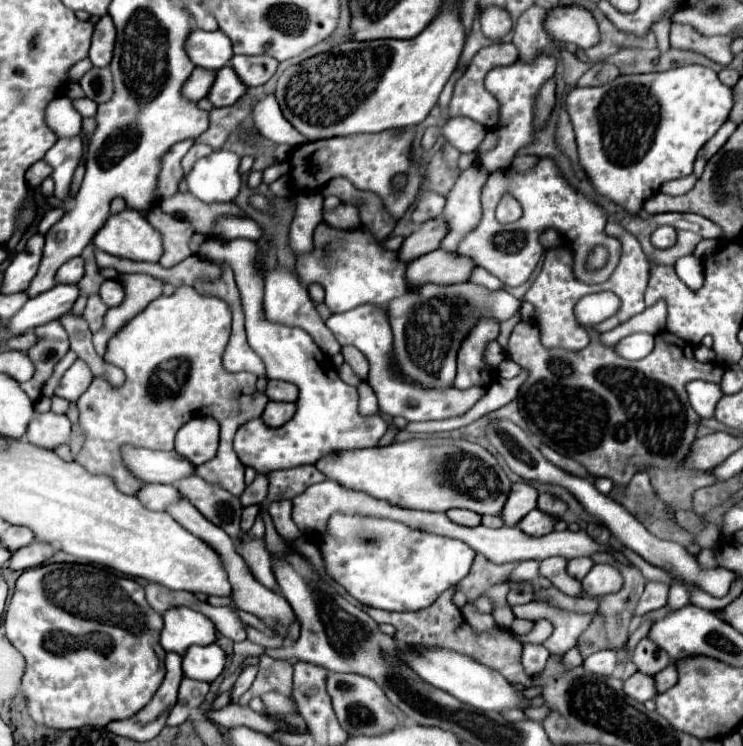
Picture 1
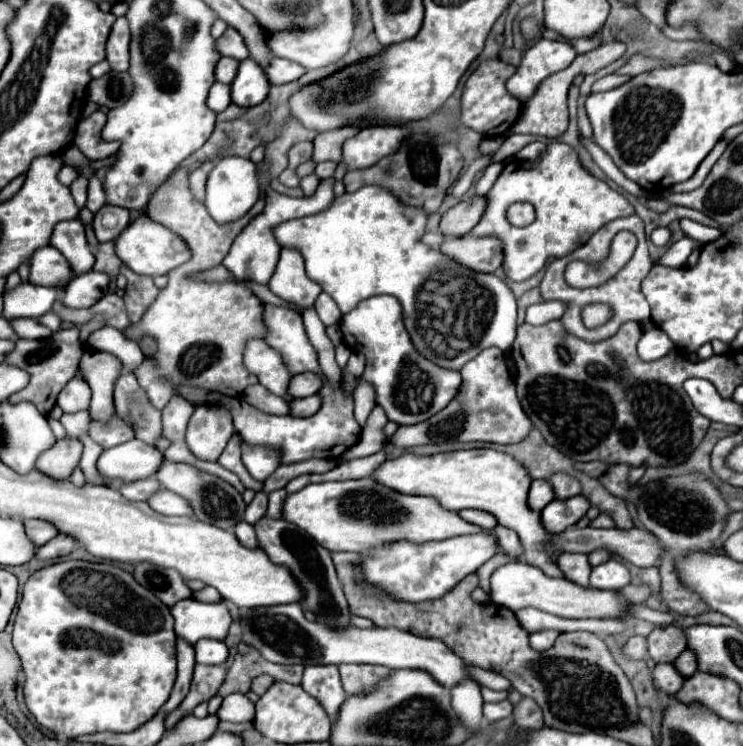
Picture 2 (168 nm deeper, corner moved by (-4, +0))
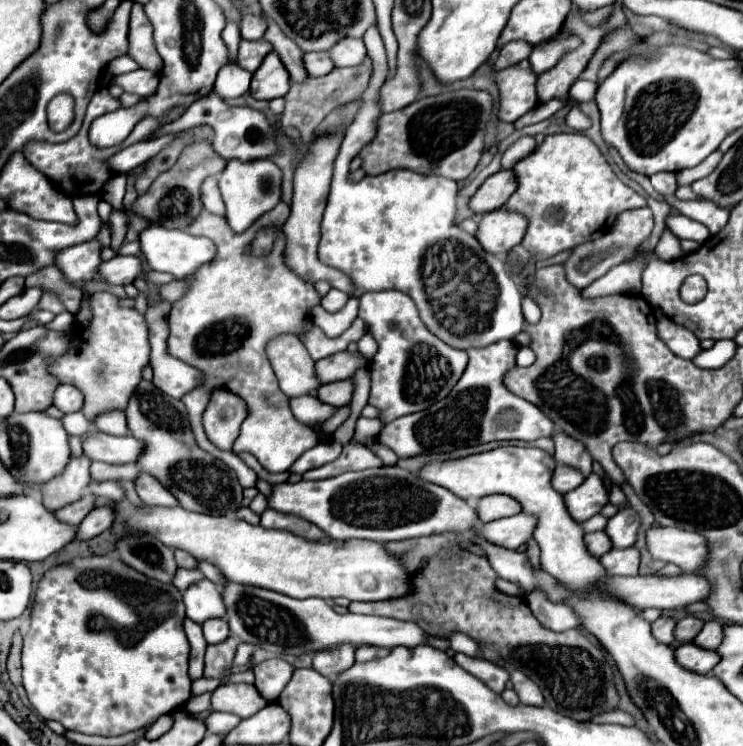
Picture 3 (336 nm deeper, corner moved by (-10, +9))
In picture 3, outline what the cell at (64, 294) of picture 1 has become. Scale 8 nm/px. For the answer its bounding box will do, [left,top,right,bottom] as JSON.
[100,256,142,284]

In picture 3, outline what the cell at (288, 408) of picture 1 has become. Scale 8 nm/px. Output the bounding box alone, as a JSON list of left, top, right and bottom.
[318,378,354,406]

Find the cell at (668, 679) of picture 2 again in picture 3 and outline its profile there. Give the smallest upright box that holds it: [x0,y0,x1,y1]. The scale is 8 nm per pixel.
[676,642,720,674]

